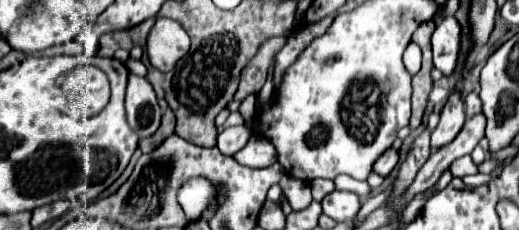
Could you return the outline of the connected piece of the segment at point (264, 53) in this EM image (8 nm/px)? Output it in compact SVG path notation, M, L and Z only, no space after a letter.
M270 38L260 46L258 54L242 70L240 86L238 86L238 92L234 96L236 100L244 100L248 94L258 94L260 92L260 88L266 84L268 68L272 66L274 56L282 50L284 44L286 44L286 38Z

